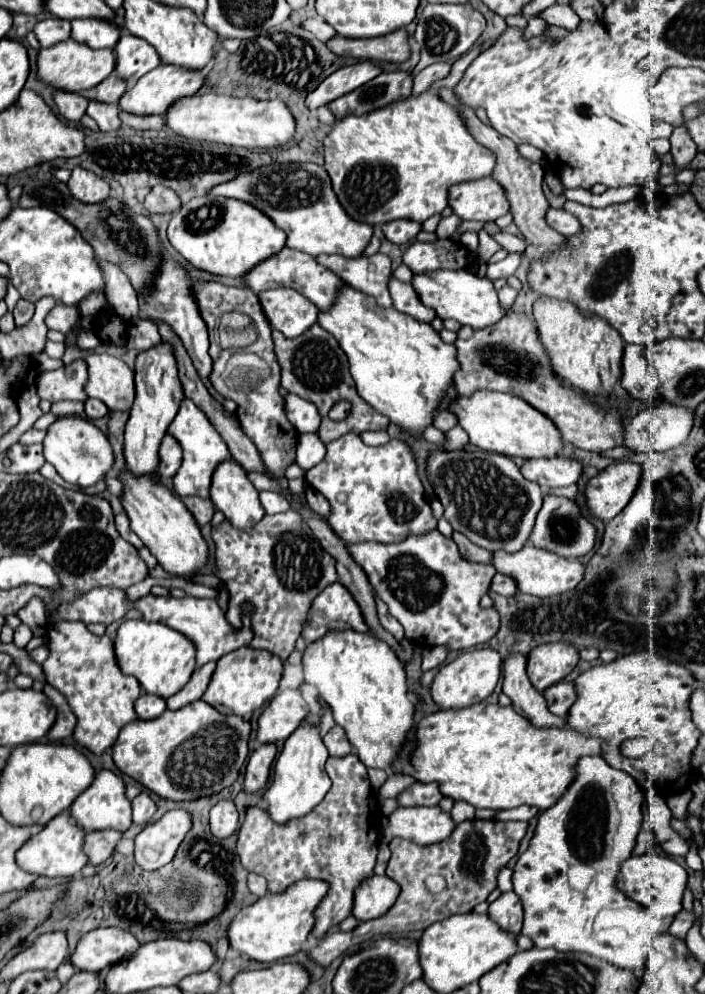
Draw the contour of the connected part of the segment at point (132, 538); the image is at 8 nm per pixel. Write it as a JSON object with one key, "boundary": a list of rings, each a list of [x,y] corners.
{"boundary":[[[121,513],[121,515],[117,515],[115,517],[115,521],[117,521],[117,531],[121,533],[121,537],[125,539],[125,541],[129,541],[133,547],[137,547],[137,549],[141,549],[143,547],[143,543],[141,543],[141,539],[131,531],[131,525],[129,525],[129,517],[125,515],[125,513]]]}

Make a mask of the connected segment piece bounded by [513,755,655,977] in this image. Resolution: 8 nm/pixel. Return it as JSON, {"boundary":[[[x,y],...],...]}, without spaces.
{"boundary":[[[581,757],[577,763],[577,779],[567,789],[567,793],[557,801],[553,807],[545,809],[539,815],[539,823],[535,829],[535,835],[531,839],[529,849],[517,859],[517,865],[513,869],[513,891],[519,895],[525,911],[523,919],[523,935],[527,935],[535,947],[553,947],[561,953],[565,951],[579,951],[579,953],[591,953],[593,957],[601,957],[603,961],[609,961],[611,965],[617,965],[619,969],[629,969],[637,977],[645,973],[645,961],[651,953],[651,939],[653,935],[639,935],[639,939],[625,939],[631,935],[611,935],[611,933],[595,933],[593,923],[601,909],[623,909],[633,907],[641,909],[635,901],[631,903],[629,897],[623,897],[617,887],[615,879],[619,873],[619,863],[627,859],[627,855],[619,855],[619,849],[613,849],[613,835],[619,823],[617,805],[611,791],[613,781],[613,769],[607,765],[603,757]]]}

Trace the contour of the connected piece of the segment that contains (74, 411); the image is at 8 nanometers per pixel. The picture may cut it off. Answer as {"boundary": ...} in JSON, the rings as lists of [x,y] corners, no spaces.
{"boundary":[[[59,401],[51,405],[51,413],[55,417],[65,417],[65,415],[83,415],[83,403],[81,401]]]}

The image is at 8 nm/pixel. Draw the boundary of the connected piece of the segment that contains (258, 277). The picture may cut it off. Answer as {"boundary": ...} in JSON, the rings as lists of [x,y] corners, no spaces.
{"boundary":[[[285,247],[281,253],[273,255],[271,259],[263,261],[261,265],[257,265],[257,269],[249,271],[245,275],[245,281],[247,281],[247,287],[253,289],[255,293],[265,291],[265,289],[275,289],[275,287],[291,287],[291,289],[303,293],[321,311],[329,311],[329,305],[335,305],[337,293],[345,285],[335,273],[329,273],[329,269],[325,269],[325,265],[321,265],[317,261],[317,257],[301,253],[297,249],[289,249],[289,247]]]}

